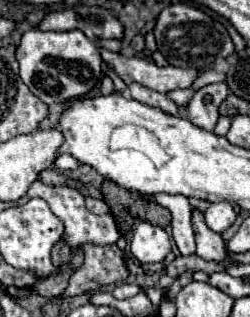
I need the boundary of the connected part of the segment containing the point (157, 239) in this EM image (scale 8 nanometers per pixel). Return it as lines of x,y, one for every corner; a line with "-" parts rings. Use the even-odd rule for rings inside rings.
141,220
133,228
129,250
133,258
139,260
141,264
155,264
165,260
167,252
171,250
171,244
167,232
161,226

